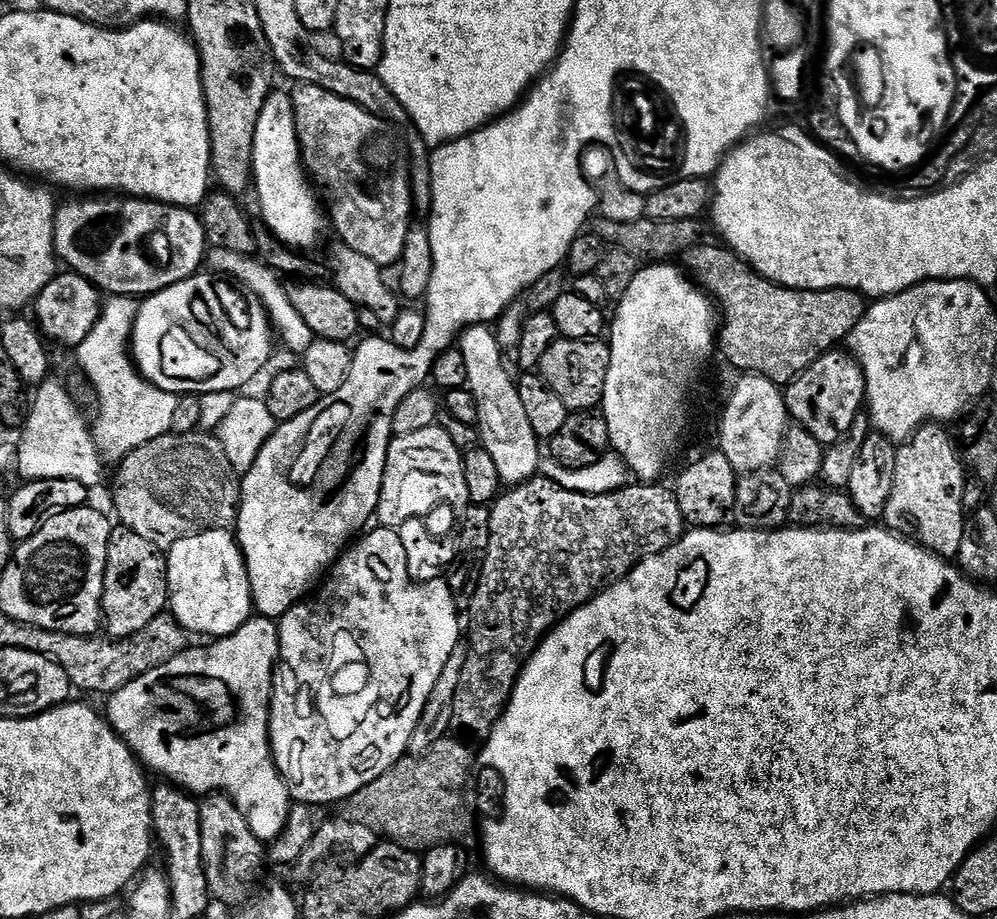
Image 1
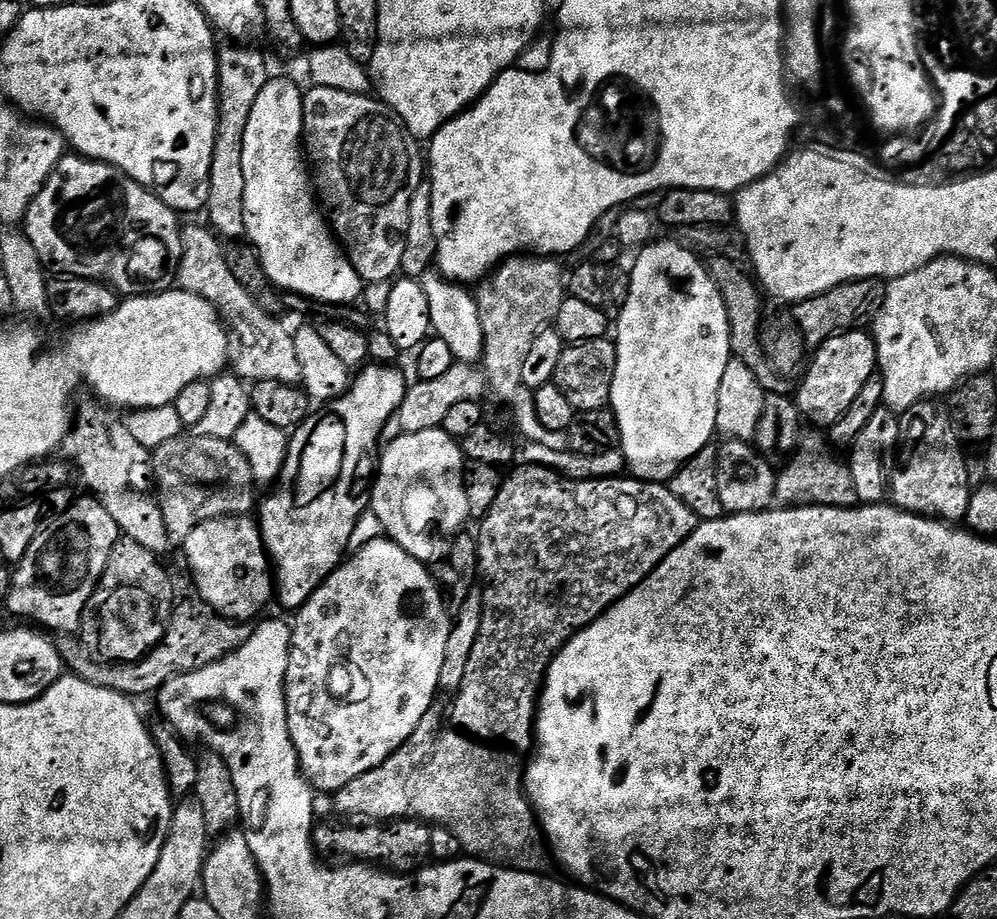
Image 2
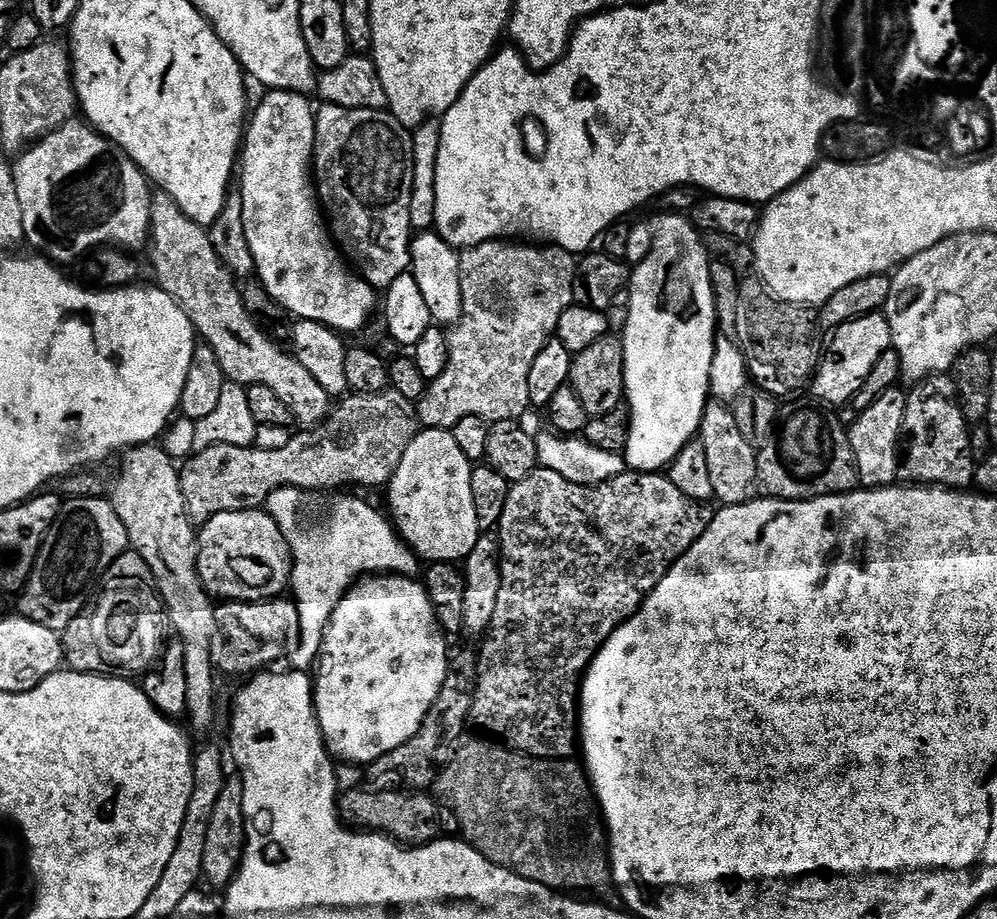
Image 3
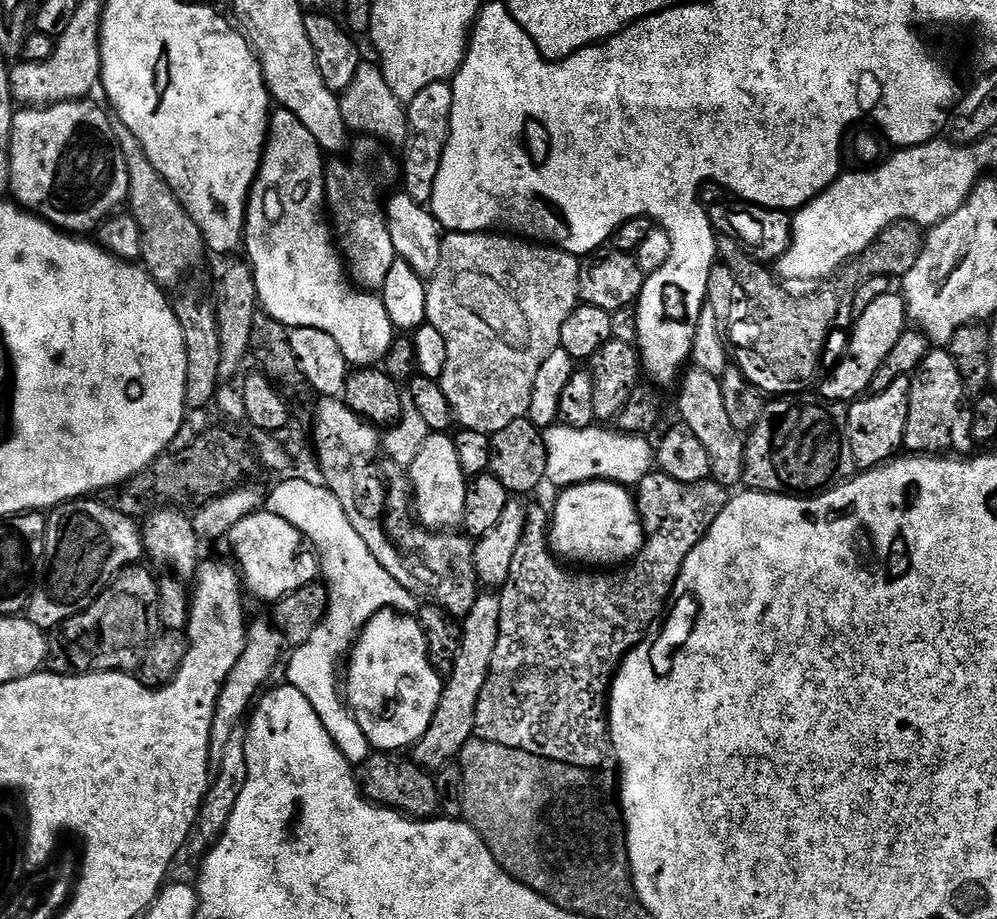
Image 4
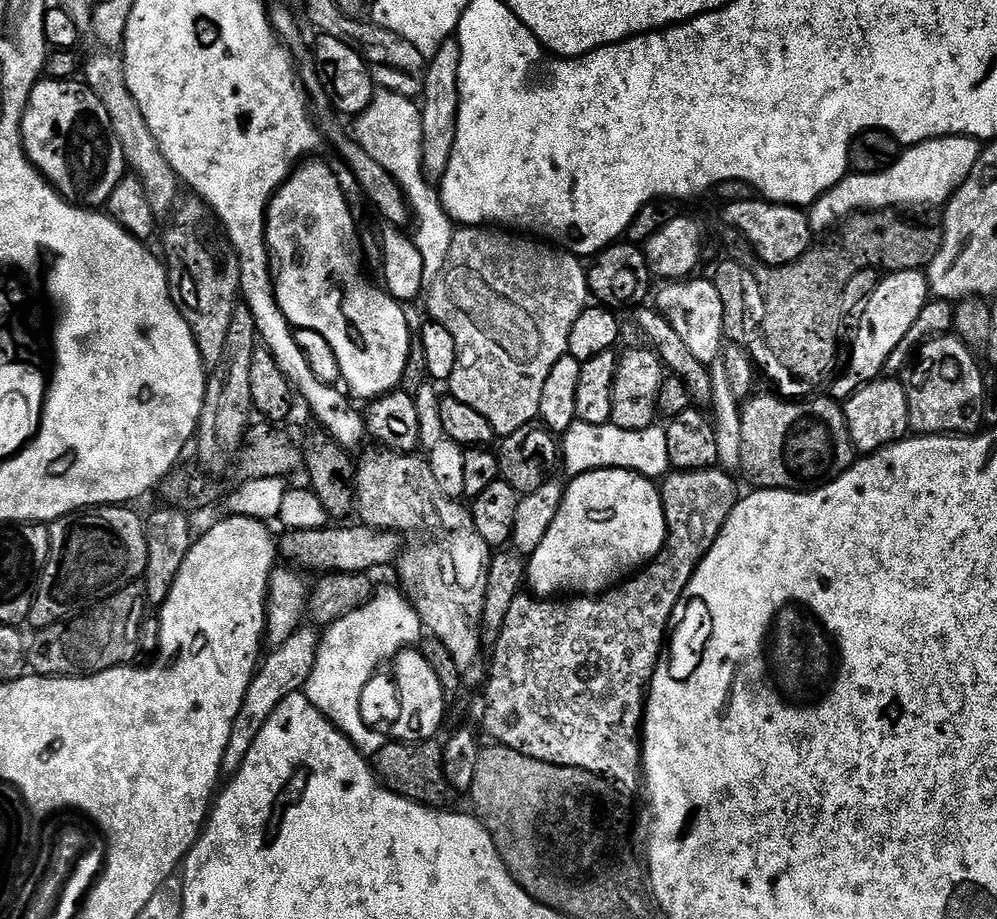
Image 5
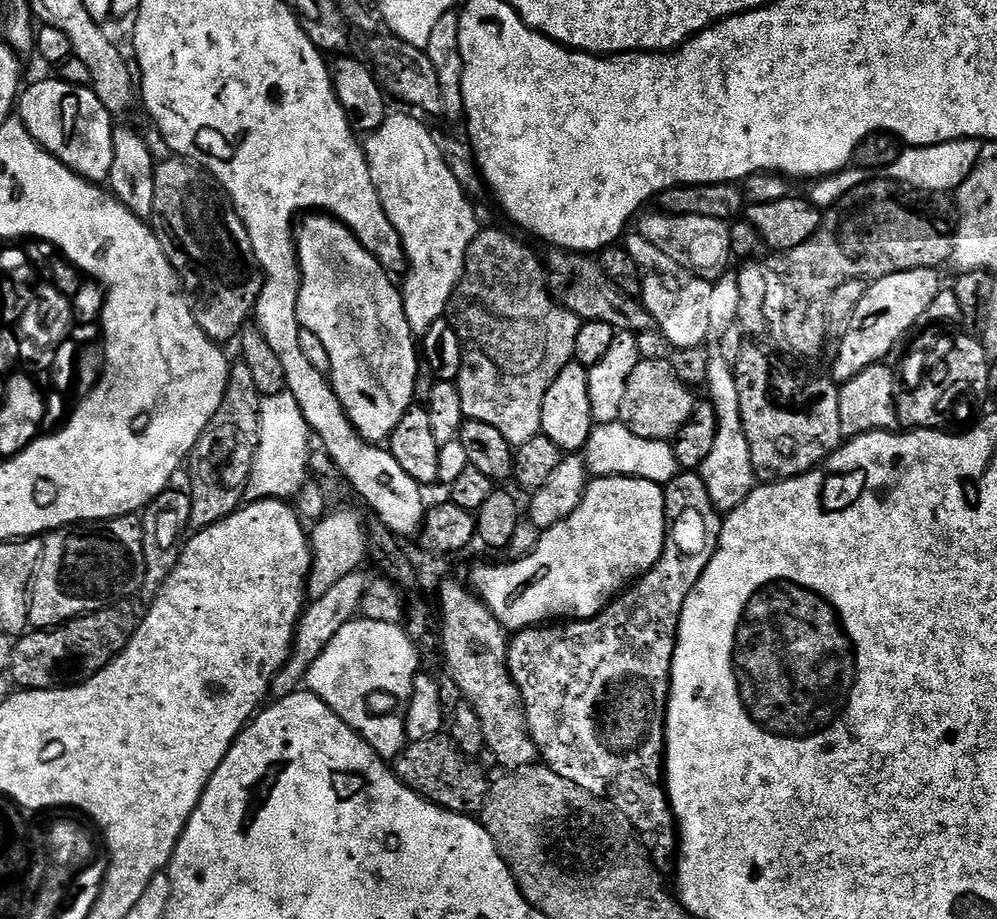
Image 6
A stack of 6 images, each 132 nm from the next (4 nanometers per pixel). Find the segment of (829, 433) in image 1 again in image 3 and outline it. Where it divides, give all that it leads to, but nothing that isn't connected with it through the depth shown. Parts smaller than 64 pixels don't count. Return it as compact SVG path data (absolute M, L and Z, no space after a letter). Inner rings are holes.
M883 311L871 312L846 322L835 329L831 336L832 341L827 341L822 353L820 367L810 381L810 392L821 400L817 400L821 405L843 406L850 402L850 398L854 398L854 394L858 394L858 390L862 390L862 382L870 378L870 370L874 370L878 358L882 358L882 354L892 347L890 322Z

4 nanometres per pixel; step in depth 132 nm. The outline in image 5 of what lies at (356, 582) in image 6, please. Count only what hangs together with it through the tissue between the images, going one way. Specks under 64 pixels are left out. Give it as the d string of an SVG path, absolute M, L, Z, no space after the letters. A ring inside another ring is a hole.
M301 626L286 642L273 647L268 652L269 656L267 653L263 657L262 663L257 667L256 674L246 690L242 710L238 710L238 718L234 718L234 726L230 730L230 742L226 746L224 755L225 769L239 770L243 766L246 754L250 754L254 746L254 738L258 738L258 730L266 726L270 714L274 714L274 710L278 710L278 706L283 700L290 698L290 694L303 689L304 683L308 681L314 670L320 638L321 633L315 627Z

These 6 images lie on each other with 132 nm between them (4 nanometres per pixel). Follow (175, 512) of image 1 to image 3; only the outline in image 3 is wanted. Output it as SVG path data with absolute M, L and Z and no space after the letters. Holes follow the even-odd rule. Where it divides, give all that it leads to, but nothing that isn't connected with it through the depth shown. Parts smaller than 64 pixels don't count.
M385 390L374 394L357 392L345 395L333 407L323 426L292 434L287 445L280 450L264 450L255 446L243 448L234 445L214 445L195 453L179 469L188 516L194 525L203 526L207 520L223 512L260 510L275 488L298 488L311 493L310 491L320 492L323 488L344 490L347 489L344 488L347 484L361 484L364 488L383 489L394 478L394 470L398 470L398 462L402 462L402 454L406 454L417 431L417 405L402 398L402 394Z

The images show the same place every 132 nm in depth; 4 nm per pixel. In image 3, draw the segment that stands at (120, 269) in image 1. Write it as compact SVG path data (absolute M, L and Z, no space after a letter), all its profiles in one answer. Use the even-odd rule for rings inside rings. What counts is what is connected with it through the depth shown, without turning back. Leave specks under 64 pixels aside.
M73 118L23 149L18 159L12 173L22 202L22 226L27 247L32 247L29 249L57 266L65 266L74 263L79 256L87 257L93 250L105 246L136 250L132 248L140 248L143 244L145 247L149 243L148 223L154 195L150 181L117 144L111 144L91 124Z

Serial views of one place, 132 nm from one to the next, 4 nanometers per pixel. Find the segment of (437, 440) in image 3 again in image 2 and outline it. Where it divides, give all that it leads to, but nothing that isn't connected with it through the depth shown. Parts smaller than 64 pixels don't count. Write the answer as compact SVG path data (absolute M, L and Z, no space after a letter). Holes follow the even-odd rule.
M443 427L422 430L421 432L406 432L397 435L397 440L387 441L386 447L378 457L378 471L376 479L370 489L370 510L378 518L383 535L394 540L398 546L413 554L422 551L428 552L432 544L424 540L432 531L452 532L461 531L464 523L470 520L466 506L466 490L464 489L464 466L466 457L461 445L446 434Z

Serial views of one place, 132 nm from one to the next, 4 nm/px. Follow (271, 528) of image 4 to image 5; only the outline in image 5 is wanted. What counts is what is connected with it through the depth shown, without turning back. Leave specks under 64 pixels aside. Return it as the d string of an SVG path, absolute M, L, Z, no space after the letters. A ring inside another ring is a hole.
M325 526L323 528L301 528L287 533L288 537L279 541L278 548L293 565L301 569L313 568L318 574L335 574L337 572L371 573L371 568L380 568L383 564L397 563L402 551L397 537L393 533L377 530L367 526L344 528L348 526Z

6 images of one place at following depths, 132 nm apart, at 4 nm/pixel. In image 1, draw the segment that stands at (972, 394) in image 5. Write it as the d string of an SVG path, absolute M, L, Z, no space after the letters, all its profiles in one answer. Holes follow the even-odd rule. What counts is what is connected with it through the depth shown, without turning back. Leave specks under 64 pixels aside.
M940 422L922 425L897 447L894 490L890 490L883 523L936 556L954 558L962 546L966 519L962 504L965 479L966 469L952 444L949 429Z

